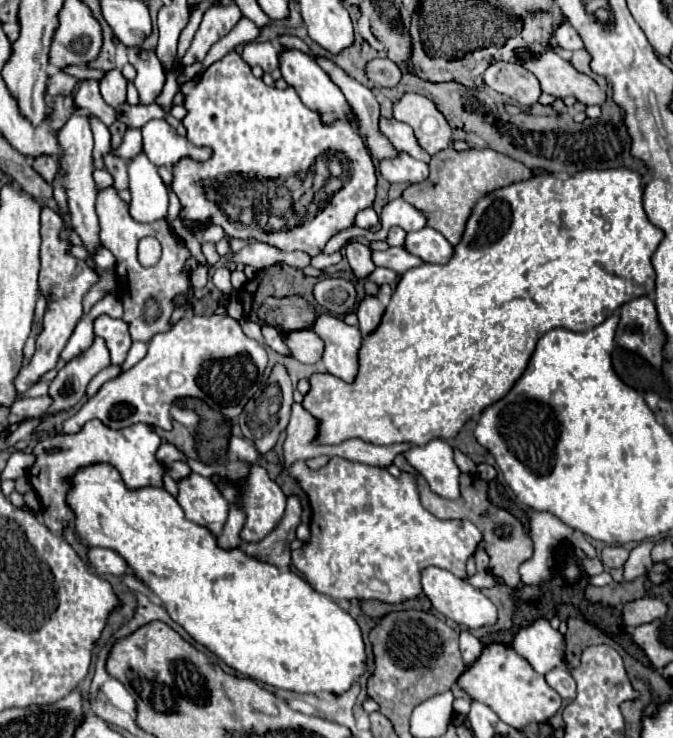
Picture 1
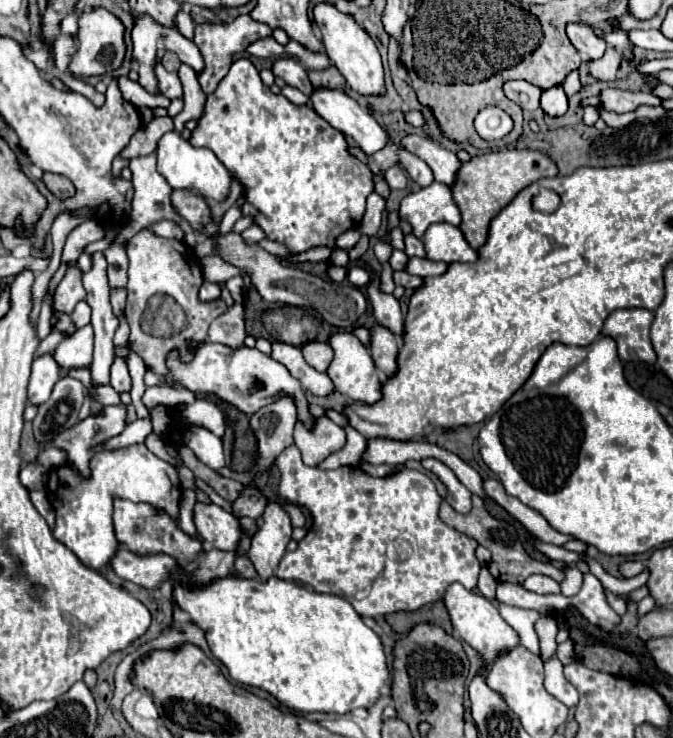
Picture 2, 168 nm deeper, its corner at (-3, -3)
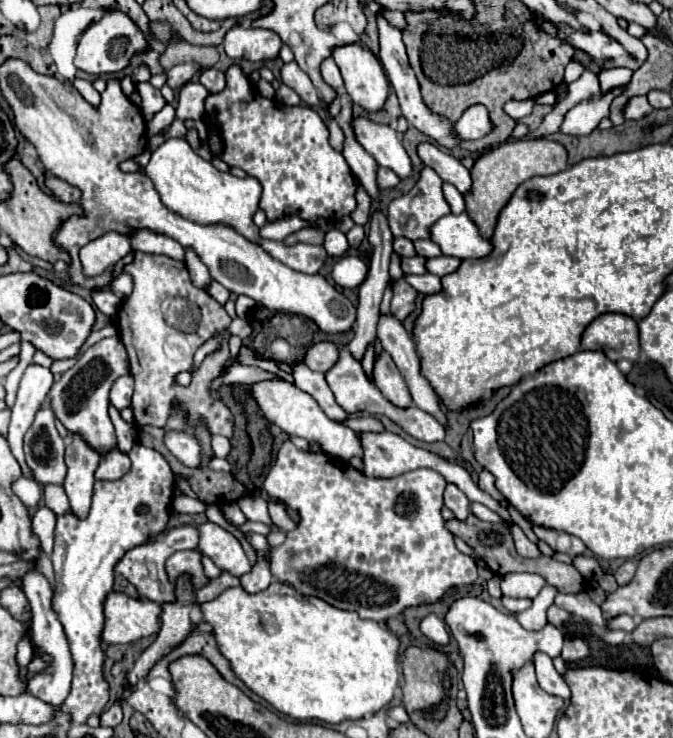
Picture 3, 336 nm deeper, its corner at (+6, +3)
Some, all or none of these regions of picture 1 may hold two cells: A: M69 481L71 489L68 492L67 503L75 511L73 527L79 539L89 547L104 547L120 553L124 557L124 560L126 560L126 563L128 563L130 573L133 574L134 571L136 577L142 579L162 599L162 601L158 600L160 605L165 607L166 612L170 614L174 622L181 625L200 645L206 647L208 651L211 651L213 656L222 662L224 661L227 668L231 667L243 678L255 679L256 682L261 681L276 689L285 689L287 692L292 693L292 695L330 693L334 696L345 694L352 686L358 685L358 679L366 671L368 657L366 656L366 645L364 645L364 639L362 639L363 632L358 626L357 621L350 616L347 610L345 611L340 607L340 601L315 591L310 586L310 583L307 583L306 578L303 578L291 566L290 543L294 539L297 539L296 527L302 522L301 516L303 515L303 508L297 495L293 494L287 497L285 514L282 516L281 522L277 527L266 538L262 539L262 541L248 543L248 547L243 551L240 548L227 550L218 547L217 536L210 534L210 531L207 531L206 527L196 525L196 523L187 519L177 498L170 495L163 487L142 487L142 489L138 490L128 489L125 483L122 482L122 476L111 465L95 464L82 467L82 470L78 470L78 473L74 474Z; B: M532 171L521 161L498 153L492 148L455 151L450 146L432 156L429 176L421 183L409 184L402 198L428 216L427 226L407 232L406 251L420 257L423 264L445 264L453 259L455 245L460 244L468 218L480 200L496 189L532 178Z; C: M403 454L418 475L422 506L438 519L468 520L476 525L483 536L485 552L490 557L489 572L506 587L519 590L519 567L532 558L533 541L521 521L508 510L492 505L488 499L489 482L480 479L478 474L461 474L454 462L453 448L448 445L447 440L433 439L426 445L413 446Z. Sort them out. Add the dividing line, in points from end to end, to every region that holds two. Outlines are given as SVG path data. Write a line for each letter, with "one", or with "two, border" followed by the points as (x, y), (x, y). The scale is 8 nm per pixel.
A: two, border (243, 551), (251, 557), (269, 562), (279, 568), (291, 568)
B: two, border (427, 226), (432, 226), (438, 230), (454, 245)
C: two, border (461, 474), (458, 479), (460, 495), (456, 499), (446, 498), (437, 494), (418, 475)

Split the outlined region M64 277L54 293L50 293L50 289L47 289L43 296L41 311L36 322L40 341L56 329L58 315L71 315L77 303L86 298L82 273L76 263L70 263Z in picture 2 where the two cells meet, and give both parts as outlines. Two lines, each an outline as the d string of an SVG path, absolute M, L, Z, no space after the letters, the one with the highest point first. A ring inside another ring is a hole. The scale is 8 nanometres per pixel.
M70 263L67 272L52 293L52 316L50 329L56 329L58 315L71 315L80 300L86 298L85 287L82 284L82 273L76 263Z
M47 289L42 300L41 311L39 313L38 321L36 322L37 335L39 340L42 341L52 329L50 329L50 318L52 316L52 293Z

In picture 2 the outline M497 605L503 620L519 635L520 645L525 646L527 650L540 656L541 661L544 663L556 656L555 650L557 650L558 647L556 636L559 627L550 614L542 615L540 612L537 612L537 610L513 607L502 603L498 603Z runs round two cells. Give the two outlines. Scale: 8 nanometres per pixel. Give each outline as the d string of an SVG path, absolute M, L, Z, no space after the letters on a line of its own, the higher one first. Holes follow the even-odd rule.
M502 603L497 605L503 620L519 635L520 645L539 655L539 640L535 632L535 623L542 614L537 610L513 607Z
M544 614L535 623L535 632L537 633L539 640L539 655L541 661L545 661L554 658L557 650L558 624L550 614Z

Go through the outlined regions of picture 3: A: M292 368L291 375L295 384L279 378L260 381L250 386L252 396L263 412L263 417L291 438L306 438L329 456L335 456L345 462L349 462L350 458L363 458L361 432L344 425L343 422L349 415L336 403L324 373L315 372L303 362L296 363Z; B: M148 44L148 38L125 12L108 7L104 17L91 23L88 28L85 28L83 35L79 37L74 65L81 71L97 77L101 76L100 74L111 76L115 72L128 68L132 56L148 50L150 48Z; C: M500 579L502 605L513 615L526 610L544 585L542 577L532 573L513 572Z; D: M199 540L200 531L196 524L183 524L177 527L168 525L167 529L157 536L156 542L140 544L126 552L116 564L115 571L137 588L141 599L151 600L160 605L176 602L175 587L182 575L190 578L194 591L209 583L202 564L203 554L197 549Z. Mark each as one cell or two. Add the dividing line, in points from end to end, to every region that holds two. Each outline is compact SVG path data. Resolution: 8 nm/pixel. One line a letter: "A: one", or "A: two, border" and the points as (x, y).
A: two, border (294, 384), (305, 391), (329, 417), (342, 423)
B: one
C: two, border (502, 597), (505, 595), (530, 599)
D: two, border (196, 549), (174, 551), (165, 560), (164, 569), (167, 579), (175, 586)

